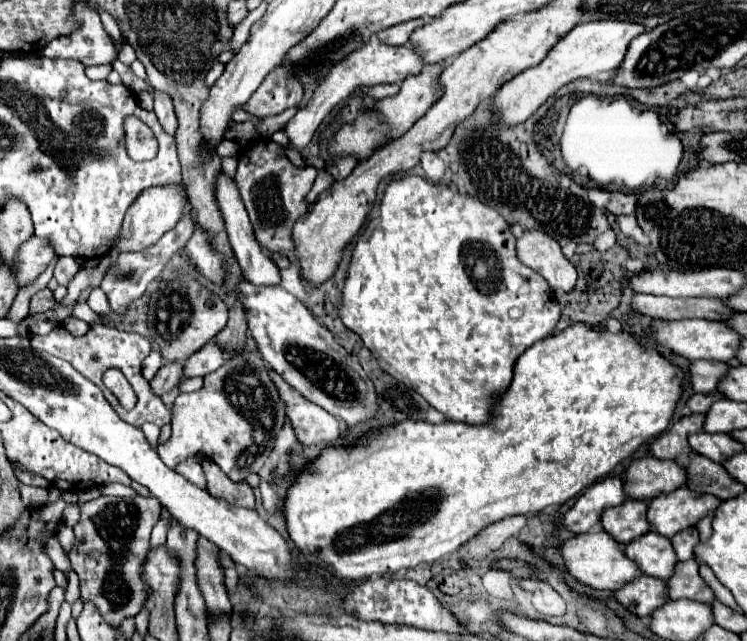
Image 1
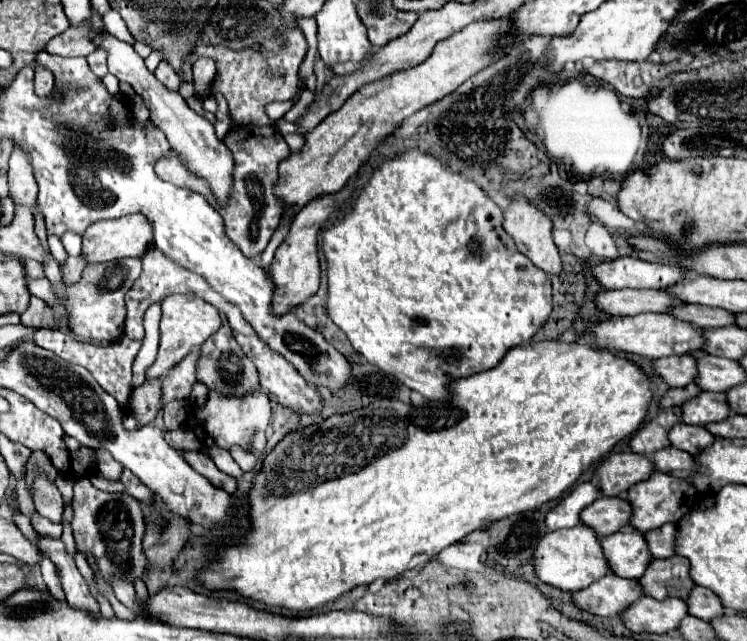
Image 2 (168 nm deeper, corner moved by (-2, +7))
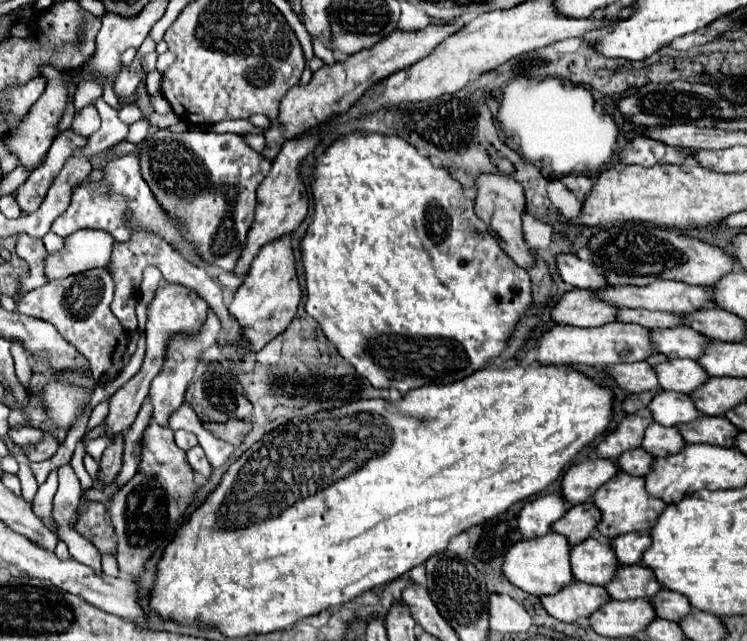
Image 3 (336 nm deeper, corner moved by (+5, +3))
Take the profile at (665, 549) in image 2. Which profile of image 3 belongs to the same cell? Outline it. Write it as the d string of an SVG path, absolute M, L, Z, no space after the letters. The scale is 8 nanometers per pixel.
M649 532L621 534L609 540L619 564L641 564L641 552L649 546Z

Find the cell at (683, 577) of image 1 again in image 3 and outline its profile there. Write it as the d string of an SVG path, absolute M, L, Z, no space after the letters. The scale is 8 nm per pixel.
M633 564L633 566L619 566L613 580L605 584L605 590L609 596L613 596L613 600L653 598L657 590L661 590L661 584L657 584L649 568Z

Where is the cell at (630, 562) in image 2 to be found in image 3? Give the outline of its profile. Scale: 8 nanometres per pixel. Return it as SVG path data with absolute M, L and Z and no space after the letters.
M587 538L581 544L571 546L569 562L575 580L599 586L605 586L619 568L611 546L597 538Z

